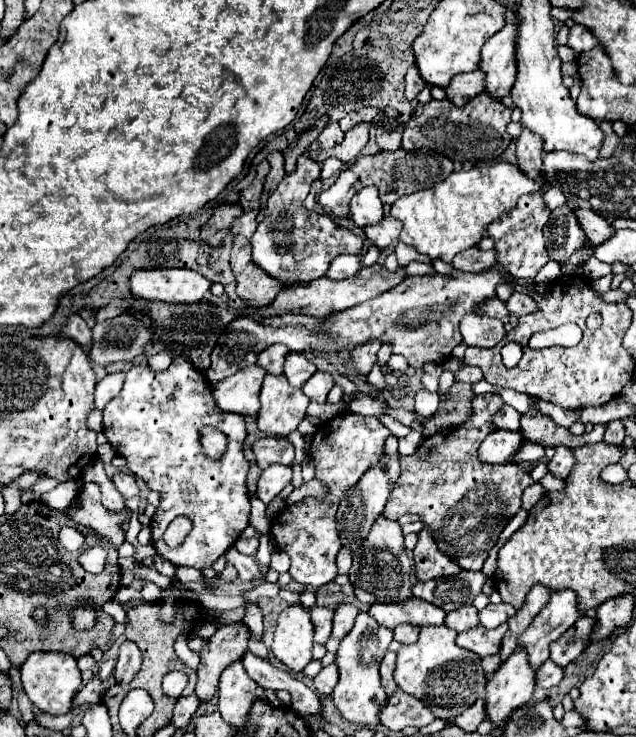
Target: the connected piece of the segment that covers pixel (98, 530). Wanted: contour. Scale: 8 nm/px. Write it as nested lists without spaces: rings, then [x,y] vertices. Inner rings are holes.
[[[83,486],[77,498],[73,500],[73,504],[69,506],[67,516],[73,522],[93,530],[101,538],[109,540],[117,548],[125,542],[125,532],[119,524],[127,520],[129,512],[123,512],[123,514],[109,512],[101,504],[101,492],[97,486]]]

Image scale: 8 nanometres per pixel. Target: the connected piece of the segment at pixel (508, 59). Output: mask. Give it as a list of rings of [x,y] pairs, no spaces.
[[[509,22],[481,48],[479,70],[485,72],[485,92],[493,100],[503,100],[509,96],[513,86],[517,72],[513,58],[513,38],[517,38],[517,24]]]

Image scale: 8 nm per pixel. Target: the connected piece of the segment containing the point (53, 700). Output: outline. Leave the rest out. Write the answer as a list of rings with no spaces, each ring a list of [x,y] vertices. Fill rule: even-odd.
[[[31,654],[21,666],[21,684],[37,710],[47,714],[69,714],[73,710],[73,698],[81,688],[81,672],[75,658],[69,654]]]

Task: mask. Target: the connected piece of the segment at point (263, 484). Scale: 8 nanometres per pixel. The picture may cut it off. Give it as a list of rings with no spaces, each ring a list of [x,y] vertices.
[[[281,464],[267,466],[257,480],[257,498],[269,504],[291,482],[291,474],[293,474],[291,466],[281,466]]]

